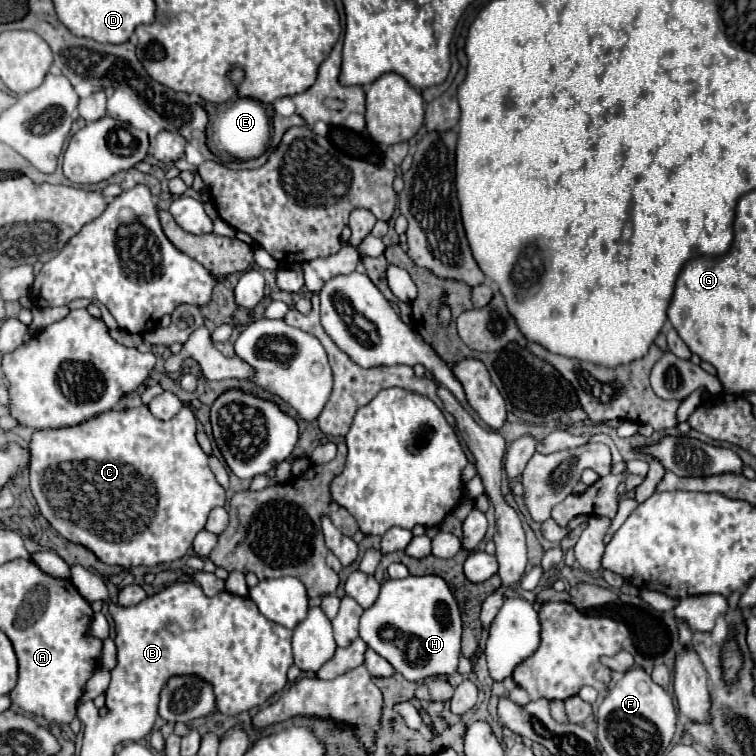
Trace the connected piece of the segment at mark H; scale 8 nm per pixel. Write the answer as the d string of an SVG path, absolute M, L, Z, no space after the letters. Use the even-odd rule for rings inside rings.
M408 576L382 582L376 602L360 618L360 638L384 656L406 680L422 680L436 674L456 674L460 658L462 620L444 580L438 576Z

